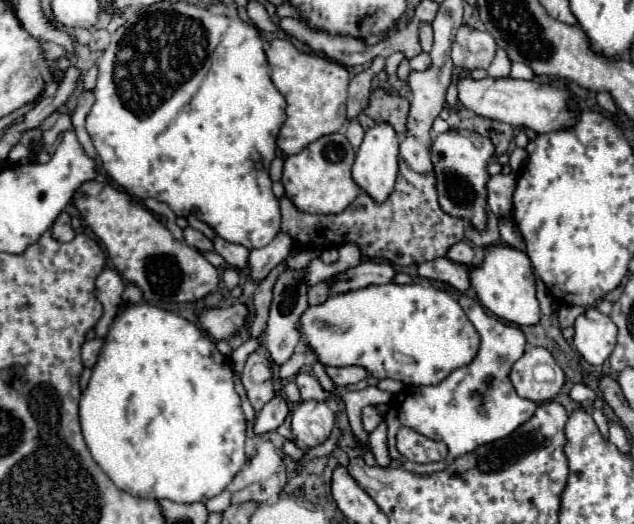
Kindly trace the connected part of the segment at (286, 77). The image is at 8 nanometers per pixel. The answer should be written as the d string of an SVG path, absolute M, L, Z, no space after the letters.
M274 39L266 49L266 57L272 81L288 103L286 121L278 135L278 147L286 155L296 155L318 137L342 129L346 121L346 93L350 81L344 65L320 55L298 51L288 39Z

